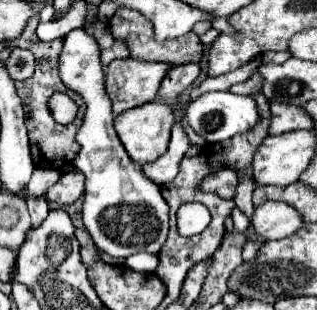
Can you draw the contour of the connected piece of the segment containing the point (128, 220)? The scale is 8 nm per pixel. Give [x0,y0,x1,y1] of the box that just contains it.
[59,28,169,258]

